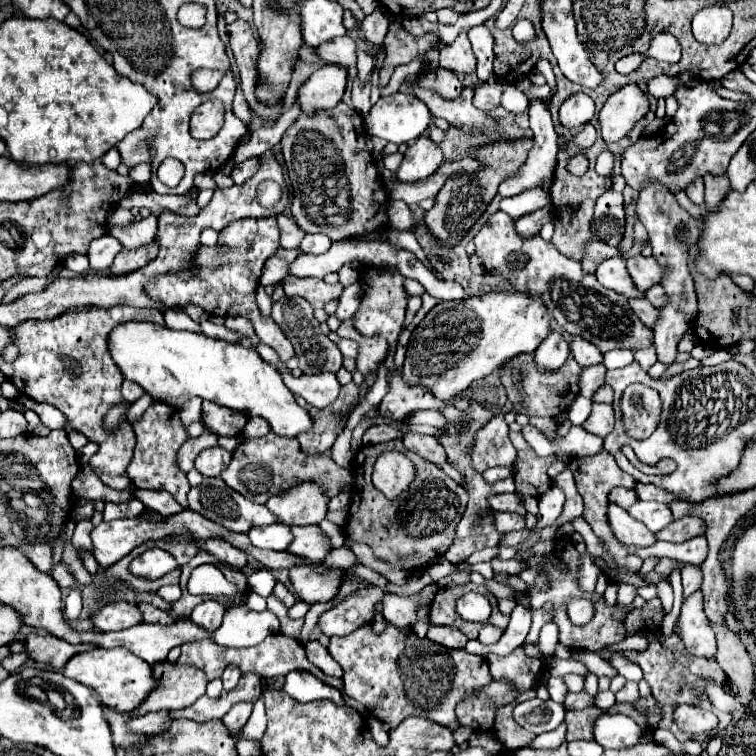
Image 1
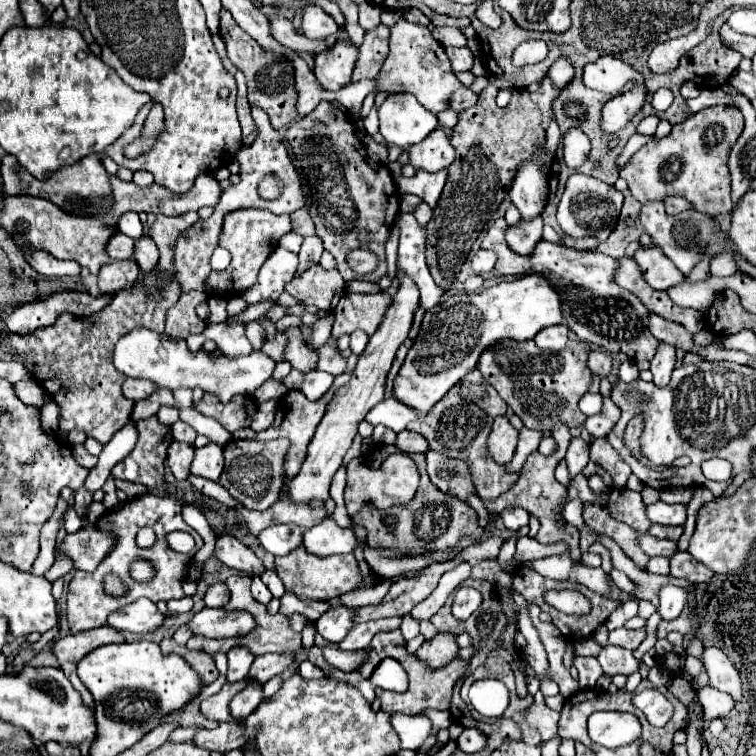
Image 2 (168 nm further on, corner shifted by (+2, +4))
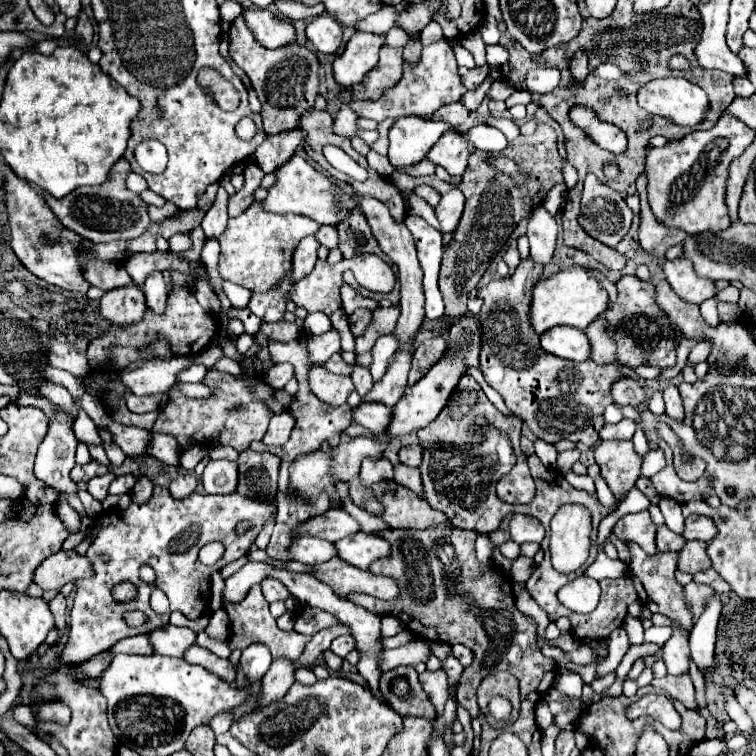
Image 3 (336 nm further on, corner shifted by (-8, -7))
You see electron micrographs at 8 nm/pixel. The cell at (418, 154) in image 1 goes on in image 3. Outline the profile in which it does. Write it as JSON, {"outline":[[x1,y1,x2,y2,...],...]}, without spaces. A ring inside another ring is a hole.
{"outline":[[457,130,445,132,435,146,431,148,431,152,427,154,427,158,437,164,443,166,449,174,461,176,467,168,467,158,469,158,469,140,459,134]]}

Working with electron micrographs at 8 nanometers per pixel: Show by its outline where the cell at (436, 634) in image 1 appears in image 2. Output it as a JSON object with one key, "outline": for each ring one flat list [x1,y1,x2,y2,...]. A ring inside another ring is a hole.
{"outline":[[437,633,417,649,417,655,431,667,443,667,445,663,457,657,457,651,459,645,455,633]]}

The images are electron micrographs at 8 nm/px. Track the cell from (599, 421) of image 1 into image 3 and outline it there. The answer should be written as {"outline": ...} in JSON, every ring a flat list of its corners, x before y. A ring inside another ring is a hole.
{"outline":[[621,420,619,424,605,424,599,432,601,440,631,440,635,434,635,422,633,420]]}

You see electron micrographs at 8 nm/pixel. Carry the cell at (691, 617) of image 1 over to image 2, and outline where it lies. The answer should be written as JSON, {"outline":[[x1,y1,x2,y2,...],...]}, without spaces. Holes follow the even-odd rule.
{"outline":[[719,647,703,649,703,665,707,669,711,687,729,693,735,701,741,701,741,679,729,657]]}

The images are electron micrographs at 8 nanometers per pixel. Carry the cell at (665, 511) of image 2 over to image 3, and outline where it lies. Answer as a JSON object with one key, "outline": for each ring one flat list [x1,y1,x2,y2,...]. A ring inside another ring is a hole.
{"outline":[[689,516,685,520,685,540,703,540,709,542,717,534,715,522,709,516]]}

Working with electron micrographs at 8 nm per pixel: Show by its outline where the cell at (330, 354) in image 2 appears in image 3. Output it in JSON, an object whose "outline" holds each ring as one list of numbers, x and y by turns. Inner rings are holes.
{"outline":[[355,366,355,372,353,372,353,384,355,384,355,390,359,392,359,396,365,396,371,388,373,388,373,380,371,380,371,374,367,368,361,368,361,366]]}

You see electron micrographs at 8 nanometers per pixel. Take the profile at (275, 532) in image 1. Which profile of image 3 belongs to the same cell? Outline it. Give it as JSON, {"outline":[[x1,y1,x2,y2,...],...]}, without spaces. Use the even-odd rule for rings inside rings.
{"outline":[[299,536,293,544,291,544,291,556,297,562,305,562,305,564,323,564,331,558,337,556,335,546,327,540,319,540,319,538,311,538,311,536]]}

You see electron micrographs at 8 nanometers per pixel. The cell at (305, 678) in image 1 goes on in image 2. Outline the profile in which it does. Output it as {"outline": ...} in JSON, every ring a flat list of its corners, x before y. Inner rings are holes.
{"outline":[[303,661,303,663,299,665,299,675,301,675,303,679,321,679,321,677,325,677,323,671,321,671,319,667,315,667,313,663,309,663,309,661]]}

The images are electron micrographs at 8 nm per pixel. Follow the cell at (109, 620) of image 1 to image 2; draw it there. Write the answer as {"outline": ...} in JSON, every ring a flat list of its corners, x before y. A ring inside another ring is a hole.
{"outline":[[141,597,107,617,107,625,117,631,131,631,131,633,149,633,163,625,165,615,159,613,153,601]]}

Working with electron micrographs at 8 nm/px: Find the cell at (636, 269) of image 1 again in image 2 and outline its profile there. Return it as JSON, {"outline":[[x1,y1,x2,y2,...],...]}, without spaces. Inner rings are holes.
{"outline":[[639,247,633,255,635,263,641,267,645,281,653,287,653,289,669,289,677,283,681,283,685,277,681,275,681,271,669,261,669,257,665,257,665,253,657,247]]}

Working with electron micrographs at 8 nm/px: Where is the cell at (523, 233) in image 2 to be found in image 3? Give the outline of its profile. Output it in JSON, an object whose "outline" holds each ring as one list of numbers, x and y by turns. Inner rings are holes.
{"outline":[[529,258,517,266,513,276,493,280,477,290,477,296,483,300,477,316,483,324,479,368,485,376,485,382,503,396,507,408,515,412,537,438,549,444,567,438,595,446,599,442,599,428,605,424,603,410,613,402,611,384,625,374,619,370,619,366,597,366,591,358,585,362,571,362,543,352,539,334,531,328,529,318,531,292,541,278,541,272,543,266]]}

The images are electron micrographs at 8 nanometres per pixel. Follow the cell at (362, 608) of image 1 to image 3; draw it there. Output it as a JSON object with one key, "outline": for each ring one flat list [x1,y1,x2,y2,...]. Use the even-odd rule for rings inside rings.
{"outline":[[339,636,331,642,331,652,345,658,355,648,355,640,351,636]]}

